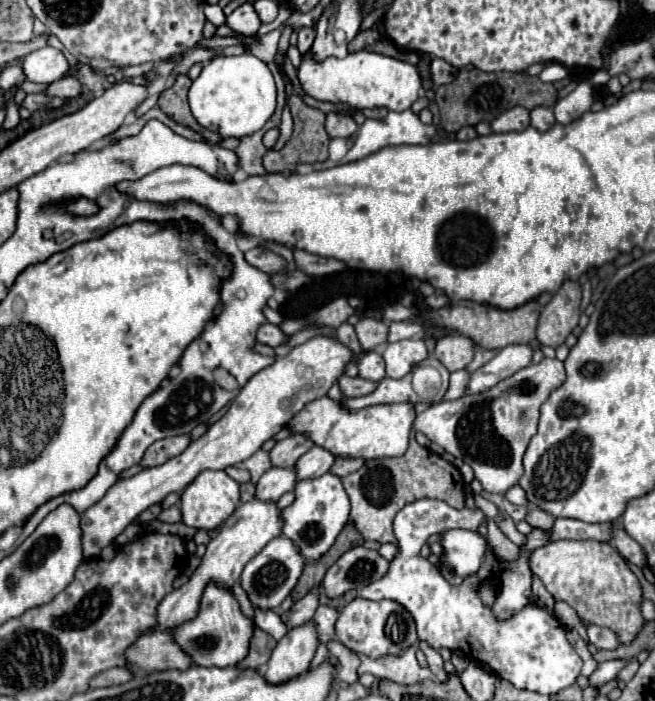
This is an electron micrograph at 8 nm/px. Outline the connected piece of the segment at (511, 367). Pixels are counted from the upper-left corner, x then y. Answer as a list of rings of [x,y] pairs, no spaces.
[[[515,343],[515,345],[503,347],[487,365],[471,373],[467,393],[475,395],[485,389],[491,389],[501,379],[527,367],[531,363],[531,357],[533,357],[533,347],[529,343]]]

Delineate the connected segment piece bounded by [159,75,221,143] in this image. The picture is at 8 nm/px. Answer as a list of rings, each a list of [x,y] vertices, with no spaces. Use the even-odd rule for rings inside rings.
[[[179,75],[177,81],[175,81],[175,85],[171,89],[167,89],[167,91],[161,93],[161,97],[159,97],[159,109],[167,117],[171,117],[173,121],[177,121],[179,125],[189,127],[195,133],[201,133],[205,139],[209,139],[213,143],[219,141],[221,137],[217,133],[207,131],[205,127],[201,127],[195,121],[195,117],[191,115],[191,109],[189,109],[189,103],[187,103],[187,91],[189,91],[189,87],[191,87],[191,79],[187,75]]]

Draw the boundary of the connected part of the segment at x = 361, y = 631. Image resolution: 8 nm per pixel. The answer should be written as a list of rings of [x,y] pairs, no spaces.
[[[355,597],[351,603],[347,603],[337,617],[335,623],[335,637],[349,647],[355,653],[369,655],[369,657],[383,657],[383,655],[397,655],[403,649],[417,643],[417,631],[413,617],[405,607],[401,607],[397,601],[369,601]]]

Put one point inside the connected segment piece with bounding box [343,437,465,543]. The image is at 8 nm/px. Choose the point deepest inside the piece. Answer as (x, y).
(381, 487)

